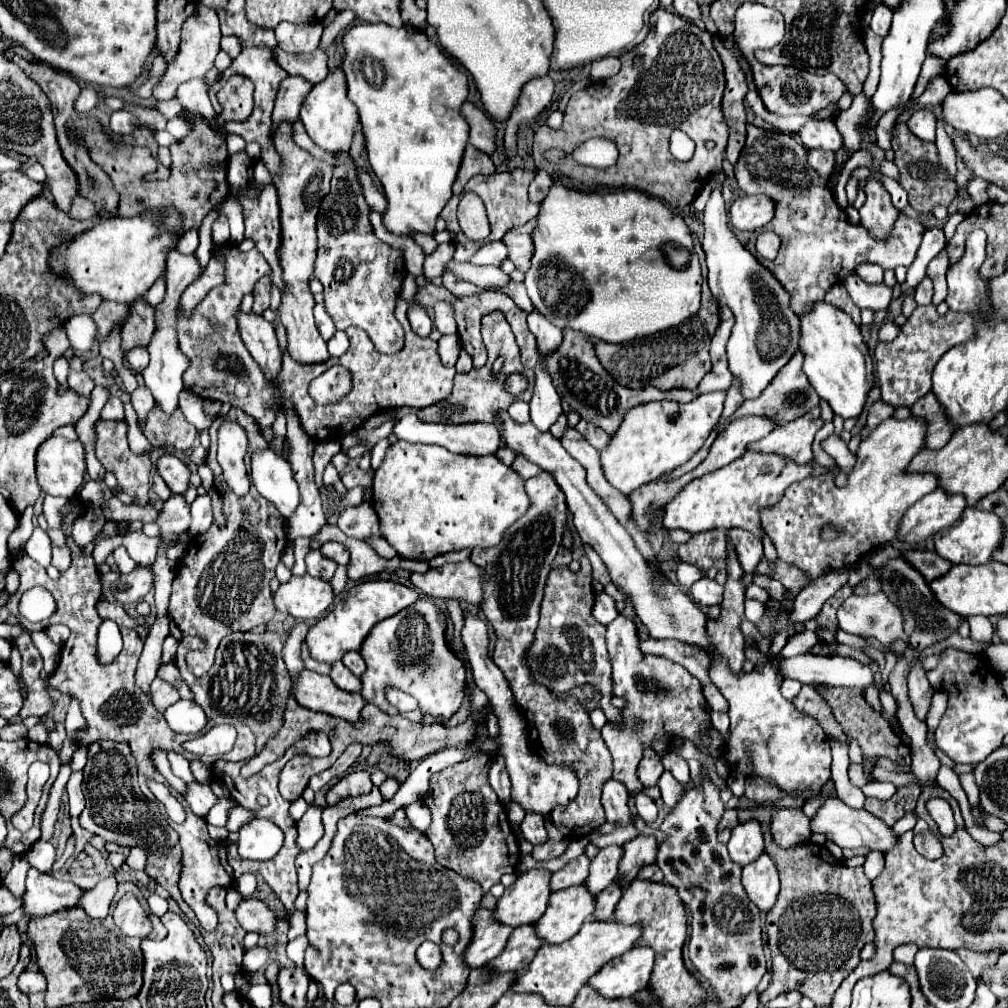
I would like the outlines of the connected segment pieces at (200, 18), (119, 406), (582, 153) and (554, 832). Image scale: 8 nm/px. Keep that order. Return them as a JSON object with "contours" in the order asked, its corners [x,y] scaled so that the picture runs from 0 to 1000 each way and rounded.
{"contours":[[[[197,4],[195,10],[184,20],[182,32],[180,32],[180,50],[172,63],[166,67],[166,71],[160,75],[160,81],[152,87],[152,97],[156,99],[168,99],[174,95],[174,89],[178,83],[189,77],[199,77],[205,73],[205,69],[211,67],[213,56],[217,54],[217,40],[219,40],[219,30],[217,30],[217,18],[215,12],[207,6]]],[[[114,393],[108,395],[106,403],[102,403],[100,407],[100,415],[106,415],[106,417],[122,417],[124,411],[122,411],[122,399]]],[[[586,137],[574,144],[567,156],[574,163],[600,168],[612,161],[612,145],[600,137]]],[[[546,809],[541,811],[541,821],[543,821],[543,825],[545,825],[543,835],[537,837],[537,839],[531,839],[531,841],[529,841],[529,847],[527,847],[533,855],[547,853],[547,851],[555,851],[555,849],[563,843],[563,837],[564,837],[563,831],[561,831],[547,815]]]]}

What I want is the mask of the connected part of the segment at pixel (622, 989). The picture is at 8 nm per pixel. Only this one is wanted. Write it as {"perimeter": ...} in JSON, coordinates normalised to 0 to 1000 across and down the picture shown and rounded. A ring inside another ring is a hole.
{"perimeter":[[[626,940],[620,946],[602,954],[582,976],[598,990],[622,990],[642,980],[648,962],[648,942]]]}

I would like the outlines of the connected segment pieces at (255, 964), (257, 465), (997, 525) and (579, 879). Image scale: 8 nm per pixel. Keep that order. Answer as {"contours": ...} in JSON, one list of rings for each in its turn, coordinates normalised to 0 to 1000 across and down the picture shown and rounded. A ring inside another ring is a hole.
{"contours":[[[[251,938],[249,942],[243,944],[243,950],[241,950],[241,958],[249,964],[259,962],[265,954],[267,954],[267,940],[261,940],[261,938]]],[[[257,444],[249,450],[249,474],[253,484],[275,502],[279,512],[287,514],[297,498],[297,484],[291,466],[283,454],[269,444]]],[[[965,504],[965,506],[955,506],[953,514],[943,524],[930,528],[926,532],[926,538],[928,538],[928,548],[934,554],[941,556],[943,560],[951,560],[951,558],[953,560],[979,560],[983,556],[985,546],[993,542],[993,534],[995,534],[995,518],[987,510]]],[[[574,849],[570,853],[566,853],[559,863],[555,863],[547,869],[547,875],[545,875],[547,885],[578,877],[582,871],[582,865],[584,865],[584,851],[582,849]]]]}

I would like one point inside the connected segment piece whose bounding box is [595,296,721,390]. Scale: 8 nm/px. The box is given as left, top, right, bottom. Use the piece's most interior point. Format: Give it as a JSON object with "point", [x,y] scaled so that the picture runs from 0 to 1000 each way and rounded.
{"point":[674,354]}

